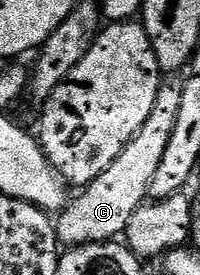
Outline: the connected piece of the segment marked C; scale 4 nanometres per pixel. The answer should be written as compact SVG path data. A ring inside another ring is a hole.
M176 80L165 81L161 85L158 96L154 99L154 109L150 112L150 120L146 120L146 124L142 124L142 128L132 138L132 142L126 144L122 156L118 156L118 160L114 160L114 164L110 164L110 168L106 172L102 172L102 176L98 176L98 180L83 187L77 193L80 195L77 198L75 195L68 205L59 211L54 225L56 237L61 247L71 248L89 246L95 242L111 242L119 239L125 233L131 217L138 212L140 206L145 204L149 197L150 184L158 173L158 166L162 164L162 156L166 156L166 148L170 145L170 136L174 136L174 124L178 124L178 112L182 109L183 92L184 87L179 81L177 83Z

